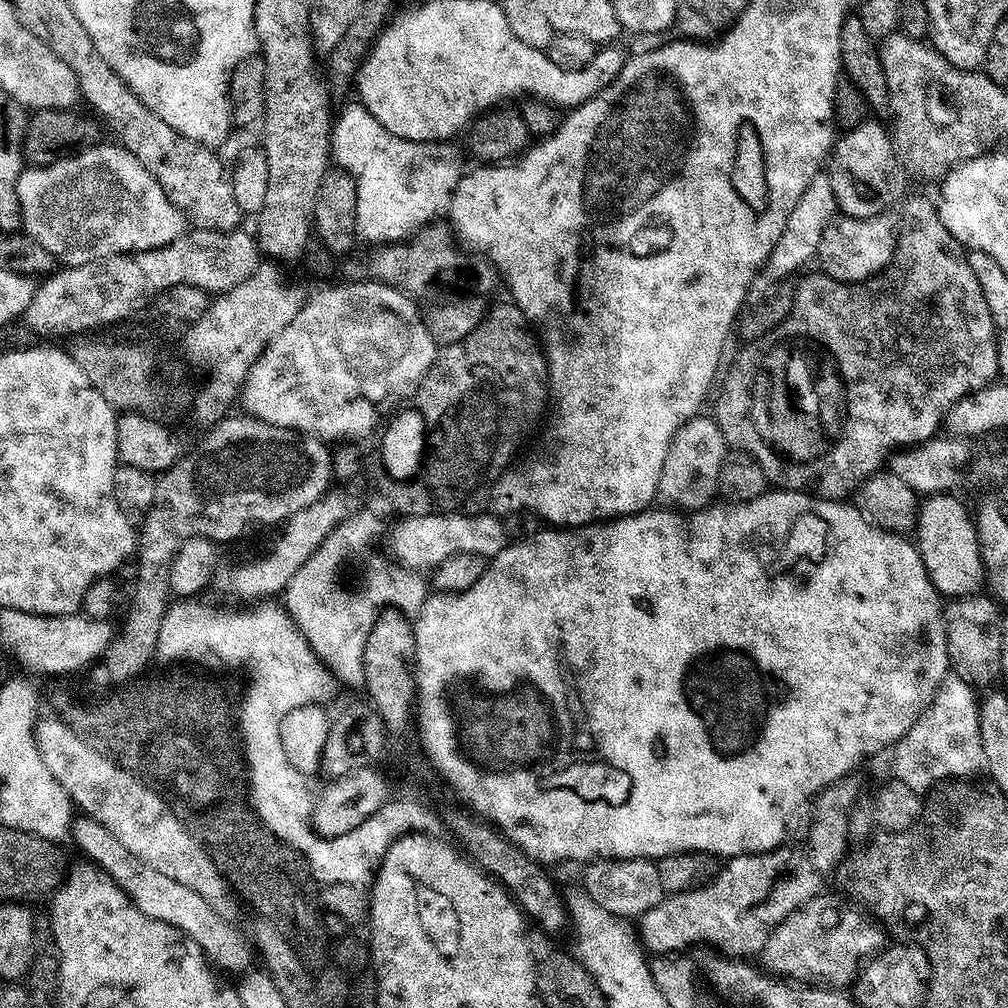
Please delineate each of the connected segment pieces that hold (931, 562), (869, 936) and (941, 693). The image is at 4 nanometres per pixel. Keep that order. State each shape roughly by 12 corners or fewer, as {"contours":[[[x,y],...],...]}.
{"contours":[[[952,494],[916,513],[914,543],[944,598],[981,591],[976,522]],[[843,895],[808,900],[772,931],[772,975],[844,990],[886,947]],[[944,677],[891,749],[927,794],[981,771],[977,689]]]}

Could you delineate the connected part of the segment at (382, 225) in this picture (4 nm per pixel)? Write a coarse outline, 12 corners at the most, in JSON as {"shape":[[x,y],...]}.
{"shape":[[359,102],[332,126],[356,234],[398,244],[452,203],[448,142],[398,138]]}

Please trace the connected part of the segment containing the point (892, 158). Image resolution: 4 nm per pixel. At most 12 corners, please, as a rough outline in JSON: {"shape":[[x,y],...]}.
{"shape":[[869,118],[835,141],[837,209],[885,215],[910,184],[889,129]]}

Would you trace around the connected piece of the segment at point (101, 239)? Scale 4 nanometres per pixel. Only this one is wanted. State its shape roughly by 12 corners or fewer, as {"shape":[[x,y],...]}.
{"shape":[[119,143],[16,183],[23,231],[61,265],[186,232]]}

